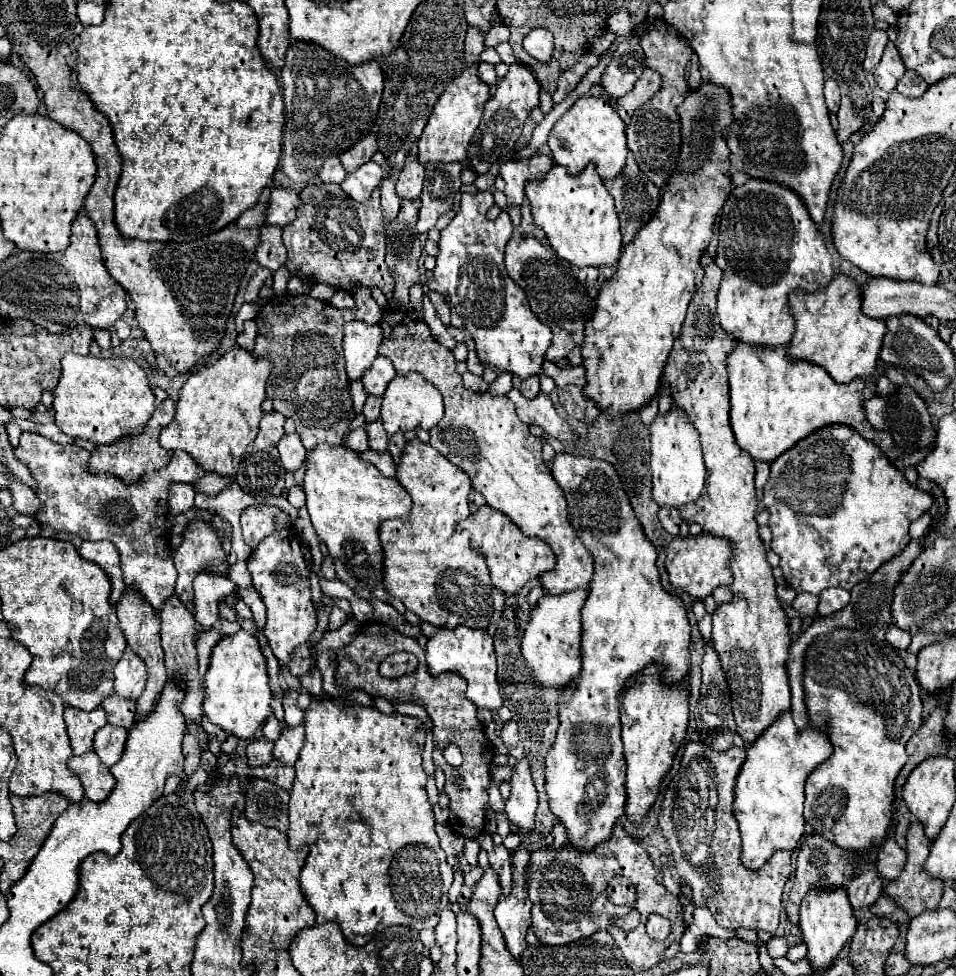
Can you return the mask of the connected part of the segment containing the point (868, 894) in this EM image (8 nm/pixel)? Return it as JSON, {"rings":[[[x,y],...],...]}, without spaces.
{"rings":[[[874,871],[860,873],[860,875],[852,877],[852,881],[848,881],[846,891],[848,891],[848,899],[850,899],[850,905],[854,911],[868,909],[882,895],[880,875]]]}

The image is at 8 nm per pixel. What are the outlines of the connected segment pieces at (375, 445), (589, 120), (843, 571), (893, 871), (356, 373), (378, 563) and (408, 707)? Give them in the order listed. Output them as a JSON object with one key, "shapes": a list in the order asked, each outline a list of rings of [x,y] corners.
{"shapes":[[[[374,421],[374,423],[368,423],[366,425],[366,431],[368,431],[368,439],[370,439],[370,449],[378,451],[378,453],[386,453],[388,451],[388,435],[382,427],[382,421]]],[[[586,95],[580,97],[566,115],[558,119],[548,135],[548,147],[554,163],[568,169],[570,175],[582,173],[588,163],[594,163],[602,179],[614,179],[622,173],[628,157],[626,145],[626,123],[620,119],[616,109],[602,97]]],[[[828,425],[816,429],[816,433],[804,437],[804,441],[798,441],[772,461],[762,501],[770,511],[770,545],[772,551],[780,555],[784,579],[796,593],[806,591],[820,595],[820,591],[828,587],[852,589],[884,561],[898,555],[910,541],[910,523],[924,515],[936,499],[928,491],[910,485],[904,471],[892,465],[892,461],[880,453],[878,445],[864,441],[856,429],[850,425]]],[[[888,837],[886,843],[882,845],[882,849],[878,851],[876,867],[878,867],[880,875],[894,881],[896,877],[900,877],[900,873],[904,869],[904,861],[906,861],[906,851],[900,849],[892,837]]],[[[350,321],[344,327],[344,357],[346,373],[350,381],[356,381],[368,371],[378,357],[378,345],[382,331],[378,325],[366,325],[364,321]]],[[[316,445],[306,463],[306,507],[318,537],[326,543],[328,553],[334,559],[338,579],[352,591],[358,587],[372,591],[384,581],[384,559],[378,529],[382,521],[390,517],[410,515],[412,499],[408,491],[396,479],[384,477],[372,463],[362,461],[344,445]]],[[[394,701],[394,707],[397,712],[418,717],[422,719],[422,721],[428,721],[428,719],[430,719],[426,710],[420,705],[416,705],[416,703],[400,703],[400,701]]]]}

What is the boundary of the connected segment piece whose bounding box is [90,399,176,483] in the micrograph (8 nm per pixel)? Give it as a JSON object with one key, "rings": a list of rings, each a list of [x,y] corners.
{"rings":[[[166,399],[162,401],[156,411],[154,411],[154,417],[148,421],[148,427],[144,427],[142,433],[138,433],[136,437],[124,437],[124,441],[116,441],[116,445],[98,445],[94,451],[92,451],[92,457],[90,457],[90,473],[112,473],[112,475],[118,475],[122,477],[126,483],[134,483],[138,481],[146,471],[154,471],[154,469],[160,469],[164,467],[172,453],[168,453],[166,449],[160,447],[158,443],[158,435],[160,435],[160,429],[166,427],[172,417],[174,417],[174,409],[176,407],[176,401],[172,399]]]}

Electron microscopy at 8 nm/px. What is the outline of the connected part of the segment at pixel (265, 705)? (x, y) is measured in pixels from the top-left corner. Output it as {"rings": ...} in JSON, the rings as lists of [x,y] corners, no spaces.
{"rings":[[[238,631],[236,635],[224,635],[220,643],[212,649],[210,669],[206,673],[206,695],[204,695],[204,713],[216,725],[220,725],[226,733],[236,737],[252,737],[258,727],[272,715],[272,691],[268,685],[268,665],[266,657],[260,651],[260,643],[256,637],[246,631]]]}

